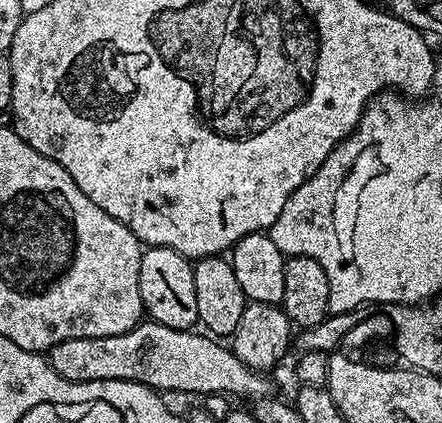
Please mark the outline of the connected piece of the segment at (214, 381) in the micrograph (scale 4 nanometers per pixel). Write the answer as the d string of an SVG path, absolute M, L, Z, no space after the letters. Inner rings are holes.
M147 318L133 330L125 334L113 334L109 338L69 338L65 342L57 342L57 346L49 349L49 359L53 370L61 374L61 378L69 378L69 382L105 382L106 380L128 380L154 388L160 394L167 392L196 392L199 398L209 394L223 393L225 396L251 396L250 398L267 398L272 395L271 384L264 373L245 366L241 358L237 358L226 343L212 338L199 330L170 328L164 324Z

